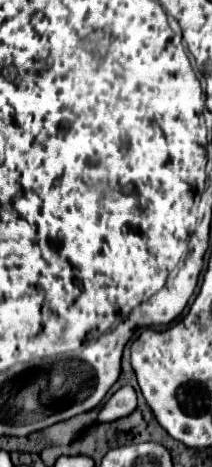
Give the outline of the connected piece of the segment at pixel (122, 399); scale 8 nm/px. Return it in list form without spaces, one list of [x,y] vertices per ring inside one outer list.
[[[124,385],[120,387],[110,399],[108,403],[104,405],[104,409],[100,411],[98,415],[98,421],[100,423],[106,423],[106,421],[116,421],[116,419],[122,419],[122,417],[128,417],[134,409],[136,409],[138,401],[136,401],[136,391],[130,387],[130,385]]]

